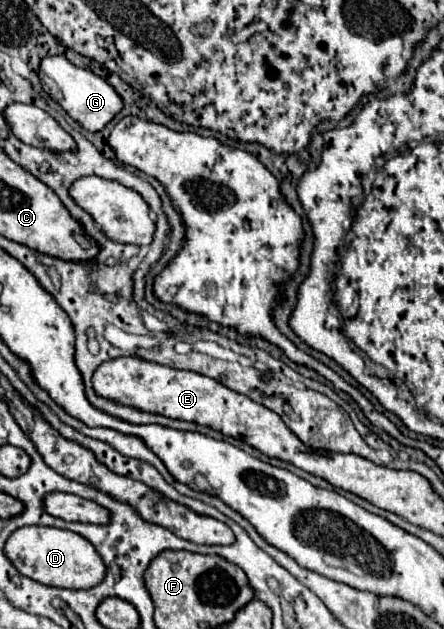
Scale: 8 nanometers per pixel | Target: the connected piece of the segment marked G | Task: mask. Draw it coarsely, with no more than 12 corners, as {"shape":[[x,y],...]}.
{"shape":[[46,56],[44,92],[82,128],[102,130],[122,98],[66,56]]}

